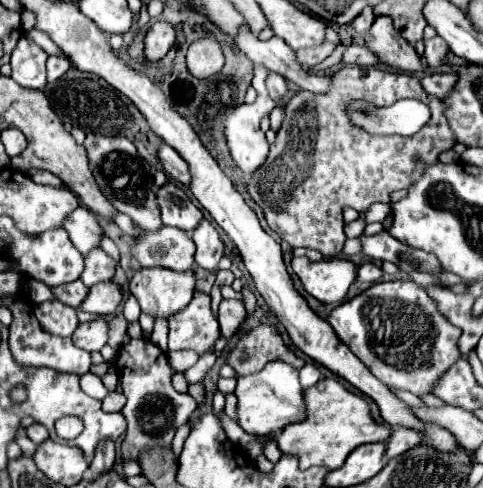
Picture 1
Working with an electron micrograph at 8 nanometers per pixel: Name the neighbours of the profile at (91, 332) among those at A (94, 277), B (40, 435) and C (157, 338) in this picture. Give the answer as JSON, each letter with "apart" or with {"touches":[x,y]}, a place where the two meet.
{"A":"apart","B":"apart","C":"apart"}

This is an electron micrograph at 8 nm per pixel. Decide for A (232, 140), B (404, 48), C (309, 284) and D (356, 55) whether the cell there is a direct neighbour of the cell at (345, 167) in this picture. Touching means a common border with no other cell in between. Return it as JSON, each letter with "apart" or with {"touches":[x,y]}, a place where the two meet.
{"A":{"touches":[263,161]},"B":{"touches":[399,71]},"C":{"touches":[332,256]},"D":{"touches":[361,66]}}

